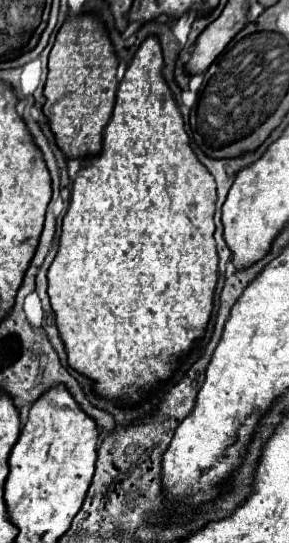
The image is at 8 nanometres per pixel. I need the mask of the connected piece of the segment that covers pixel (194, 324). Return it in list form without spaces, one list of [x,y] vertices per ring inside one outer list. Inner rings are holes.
[[[149,37],[135,53],[131,65],[125,71],[123,81],[119,83],[113,117],[107,123],[105,133],[103,133],[103,153],[99,157],[91,157],[81,163],[81,169],[79,169],[77,179],[71,189],[71,203],[69,203],[67,215],[63,219],[59,251],[57,251],[57,257],[47,273],[51,307],[55,313],[59,337],[67,351],[67,363],[77,373],[81,373],[83,377],[93,381],[93,391],[99,397],[115,401],[121,407],[141,403],[147,395],[151,395],[161,381],[167,381],[173,375],[173,371],[179,367],[181,359],[185,359],[193,351],[195,343],[199,339],[203,339],[205,327],[213,313],[213,295],[215,295],[215,287],[217,287],[217,261],[219,259],[217,259],[217,249],[215,249],[215,239],[213,239],[213,231],[215,231],[213,213],[215,213],[215,201],[217,201],[215,179],[199,163],[199,159],[195,157],[195,153],[189,147],[189,137],[183,129],[183,117],[179,113],[179,107],[177,107],[165,79],[161,77],[161,69],[163,69],[163,55],[161,55],[159,41],[155,37],[153,39]]]

